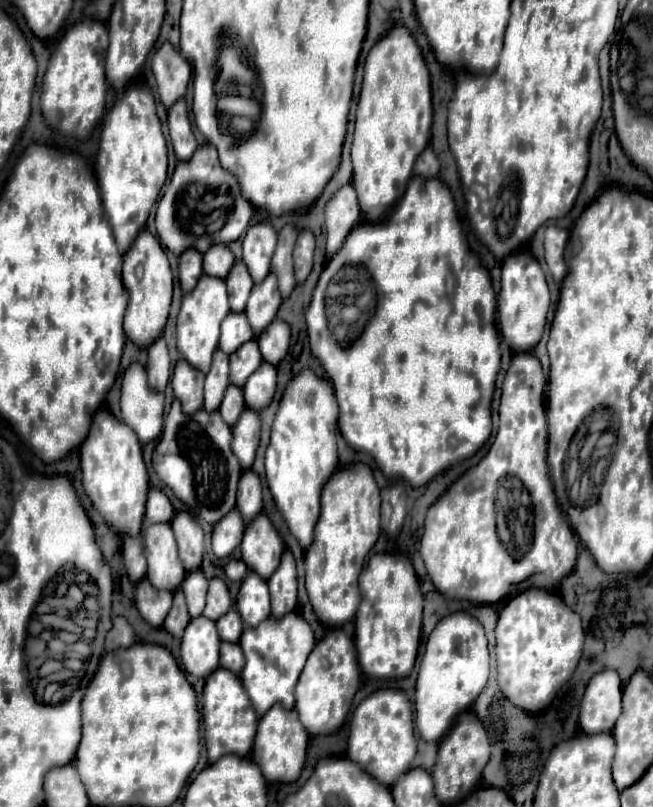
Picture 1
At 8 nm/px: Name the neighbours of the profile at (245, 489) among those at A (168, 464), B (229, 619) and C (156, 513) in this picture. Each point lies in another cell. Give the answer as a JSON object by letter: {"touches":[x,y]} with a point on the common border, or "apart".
{"A":{"touches":[237,488]},"B":"apart","C":"apart"}

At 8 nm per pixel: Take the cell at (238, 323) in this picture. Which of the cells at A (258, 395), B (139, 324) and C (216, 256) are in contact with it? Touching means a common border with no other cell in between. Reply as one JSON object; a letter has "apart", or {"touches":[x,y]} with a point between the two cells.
{"A":"apart","B":"apart","C":"apart"}

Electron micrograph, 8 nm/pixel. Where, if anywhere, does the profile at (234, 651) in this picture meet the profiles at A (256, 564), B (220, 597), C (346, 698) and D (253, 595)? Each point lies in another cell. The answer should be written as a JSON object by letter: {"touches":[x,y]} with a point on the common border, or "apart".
{"A":"apart","B":"apart","C":"apart","D":"apart"}

